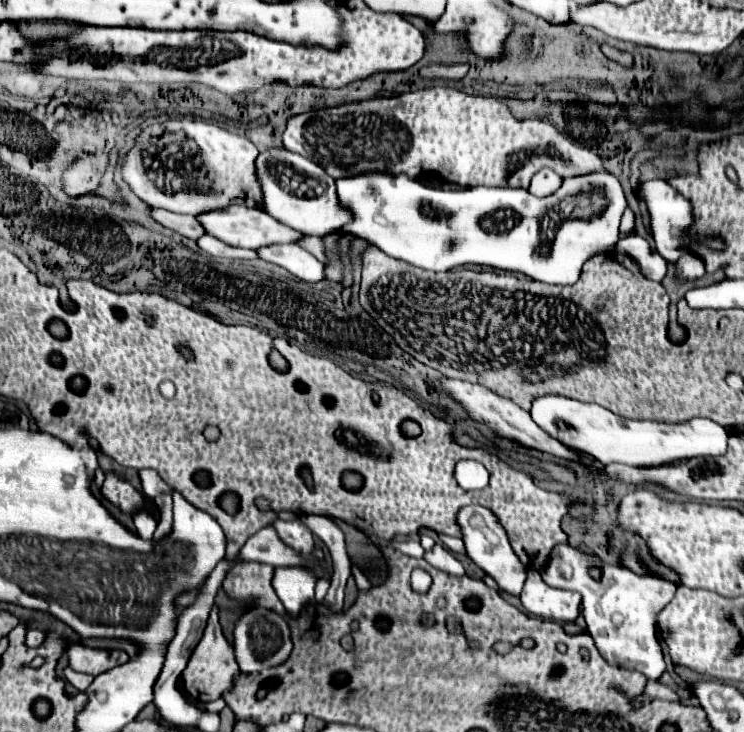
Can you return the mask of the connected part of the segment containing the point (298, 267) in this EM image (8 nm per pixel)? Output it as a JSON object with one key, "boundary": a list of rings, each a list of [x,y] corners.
{"boundary":[[[269,245],[261,251],[257,249],[257,253],[261,259],[285,267],[301,281],[317,283],[325,279],[325,265],[299,245]]]}

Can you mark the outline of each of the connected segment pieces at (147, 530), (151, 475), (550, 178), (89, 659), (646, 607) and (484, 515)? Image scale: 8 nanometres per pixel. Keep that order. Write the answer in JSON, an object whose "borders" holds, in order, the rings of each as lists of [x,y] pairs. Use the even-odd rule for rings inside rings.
{"borders":[[[[147,509],[135,513],[133,515],[133,523],[135,523],[135,529],[137,529],[137,533],[141,537],[145,537],[145,539],[151,539],[153,537],[155,527],[157,527],[157,521],[155,521],[155,517]]],[[[141,469],[141,471],[139,471],[139,479],[141,479],[143,493],[145,493],[149,499],[157,497],[159,493],[169,491],[167,483],[165,483],[165,481],[163,481],[163,479],[153,471],[153,469]]],[[[541,169],[539,173],[533,175],[531,185],[529,185],[529,193],[535,197],[549,197],[561,187],[561,183],[563,183],[563,179],[555,171]]],[[[82,643],[67,645],[65,652],[69,658],[69,666],[73,667],[73,670],[93,675],[93,677],[129,661],[129,655],[124,650],[105,651],[105,649],[91,648]]],[[[559,545],[551,553],[551,561],[541,569],[541,577],[547,585],[559,589],[571,589],[583,595],[583,617],[587,631],[595,639],[599,653],[611,663],[625,669],[637,669],[647,679],[657,681],[663,671],[663,651],[655,633],[659,611],[673,599],[677,585],[661,577],[639,577],[621,565],[603,565],[595,555]],[[603,567],[601,579],[593,579],[589,569]]],[[[477,505],[473,507],[463,507],[457,515],[457,521],[461,525],[461,531],[463,531],[463,543],[465,543],[465,549],[467,549],[467,555],[487,573],[491,575],[499,589],[505,591],[505,593],[511,593],[511,595],[519,595],[521,589],[523,589],[523,583],[525,583],[525,577],[527,577],[527,569],[525,565],[515,557],[509,541],[507,541],[507,535],[503,531],[503,527],[499,525],[497,517],[489,511],[489,509],[479,509]]]]}

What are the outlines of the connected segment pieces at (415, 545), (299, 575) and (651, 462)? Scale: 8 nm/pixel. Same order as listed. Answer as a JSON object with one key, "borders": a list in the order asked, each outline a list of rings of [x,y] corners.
{"borders":[[[[405,541],[405,543],[399,543],[397,549],[403,551],[403,553],[407,553],[407,555],[411,555],[411,557],[423,557],[423,553],[425,553],[419,541]]],[[[277,567],[275,569],[273,589],[291,619],[299,617],[299,613],[307,605],[315,603],[315,597],[313,597],[315,581],[317,579],[313,579],[313,575],[301,567]]],[[[543,395],[533,401],[531,419],[561,443],[593,455],[603,465],[627,463],[635,467],[659,467],[675,465],[681,459],[699,455],[723,455],[727,451],[727,431],[715,421],[695,417],[683,423],[659,423],[659,421],[631,421],[611,413],[595,403],[579,403],[561,395]]]]}

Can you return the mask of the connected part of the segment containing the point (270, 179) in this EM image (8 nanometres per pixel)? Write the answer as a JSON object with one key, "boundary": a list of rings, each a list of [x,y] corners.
{"boundary":[[[273,147],[259,153],[257,165],[259,165],[259,183],[263,187],[265,209],[271,217],[283,221],[285,225],[291,225],[293,229],[299,229],[301,233],[307,235],[325,237],[337,233],[353,219],[351,209],[339,203],[335,179],[331,179],[311,159],[299,157],[297,153],[287,151],[285,147],[281,149]]]}

